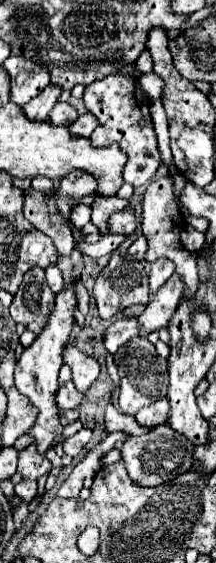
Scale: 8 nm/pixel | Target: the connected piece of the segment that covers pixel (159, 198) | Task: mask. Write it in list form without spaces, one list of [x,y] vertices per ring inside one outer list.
[[[156,179],[154,183],[148,185],[148,191],[144,195],[144,211],[142,211],[142,233],[144,237],[148,239],[148,251],[144,255],[144,259],[148,263],[164,257],[164,259],[170,259],[176,267],[176,273],[182,277],[184,285],[186,285],[186,291],[184,291],[184,299],[192,301],[194,295],[196,295],[196,289],[198,289],[198,257],[196,253],[190,253],[182,247],[180,243],[180,231],[182,231],[182,217],[180,217],[180,211],[174,203],[174,195],[172,195],[172,179]]]

